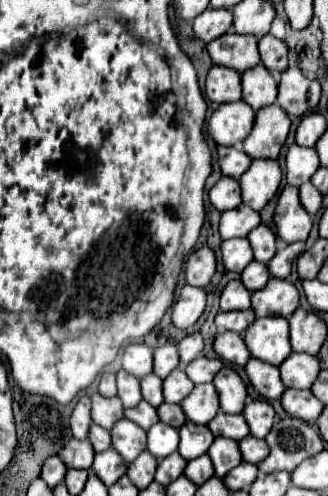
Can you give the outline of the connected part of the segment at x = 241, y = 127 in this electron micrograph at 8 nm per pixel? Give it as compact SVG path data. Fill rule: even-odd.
M243 100L227 102L213 110L211 118L207 120L207 132L217 144L239 146L245 134L251 132L253 120L255 114L249 104Z

